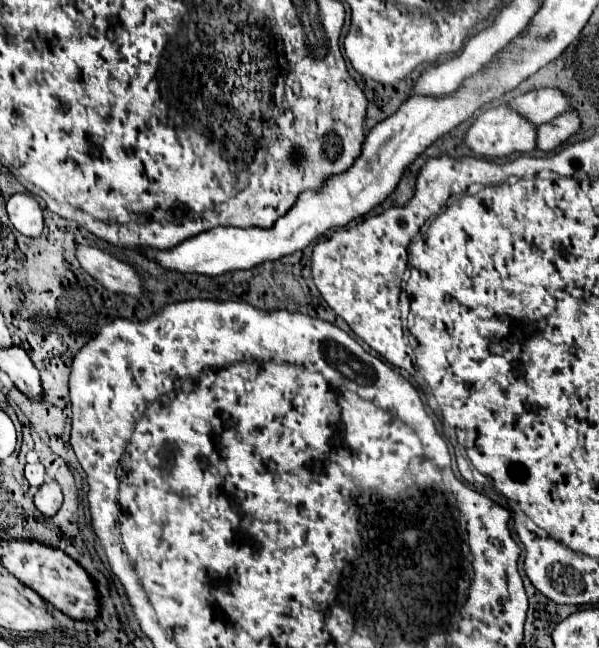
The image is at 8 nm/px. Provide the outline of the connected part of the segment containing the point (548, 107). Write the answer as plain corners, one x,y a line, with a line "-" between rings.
541,88
521,94
511,100
511,108
527,116
535,126
555,120
559,114
569,110
569,96
559,88

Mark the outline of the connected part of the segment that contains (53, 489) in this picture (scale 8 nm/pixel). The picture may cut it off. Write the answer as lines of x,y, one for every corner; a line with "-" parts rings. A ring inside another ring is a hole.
47,478
39,490
35,492
35,506
39,508
39,512
43,512
45,516
53,516
63,504
63,492
61,486
57,484
57,480

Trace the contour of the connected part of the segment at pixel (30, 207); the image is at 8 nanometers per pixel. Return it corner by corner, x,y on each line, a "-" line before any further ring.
13,194
7,200
7,212
11,224
29,238
37,238
43,230
43,212
35,198
27,194

